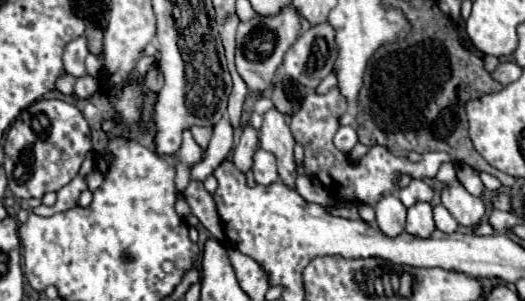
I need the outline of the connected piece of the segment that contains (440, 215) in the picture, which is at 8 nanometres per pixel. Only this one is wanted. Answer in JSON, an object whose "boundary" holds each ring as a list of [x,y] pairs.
{"boundary":[[[442,204],[434,206],[434,222],[436,222],[436,228],[442,232],[456,232],[458,230],[458,222]]]}

